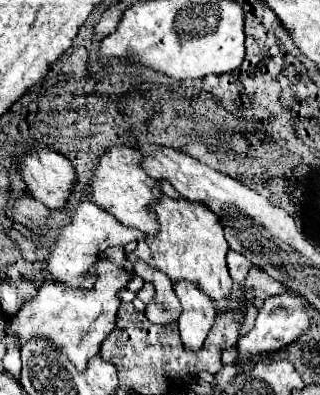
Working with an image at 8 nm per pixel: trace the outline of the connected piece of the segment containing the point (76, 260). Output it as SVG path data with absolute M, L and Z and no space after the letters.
M81 201L77 205L77 209L71 213L71 221L67 225L63 225L57 235L51 241L51 253L45 259L45 267L47 271L61 283L71 285L71 287L83 287L83 289L91 289L93 283L91 279L83 277L91 263L97 261L97 253L101 249L113 247L113 245L127 245L129 241L139 241L143 239L143 233L131 227L121 225L113 215L109 215L107 211L99 209L95 203L91 201Z

